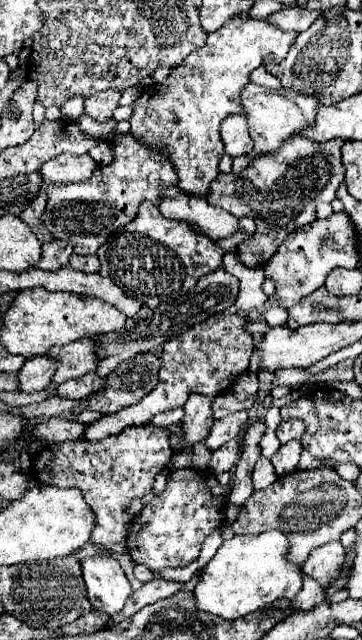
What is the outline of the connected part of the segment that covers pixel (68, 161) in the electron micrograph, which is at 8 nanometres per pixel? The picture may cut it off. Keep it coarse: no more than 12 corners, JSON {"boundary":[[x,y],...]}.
{"boundary":[[61,154],[43,164],[45,184],[91,178],[91,156]]}

